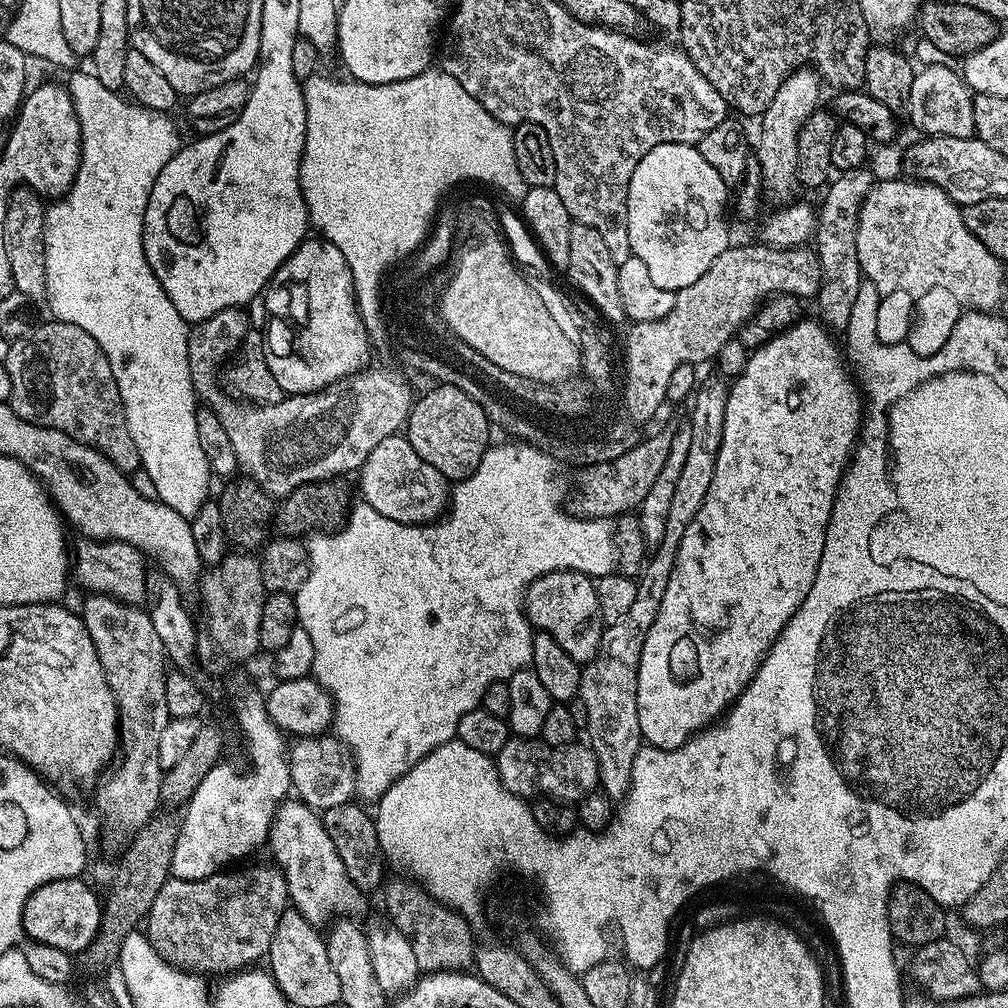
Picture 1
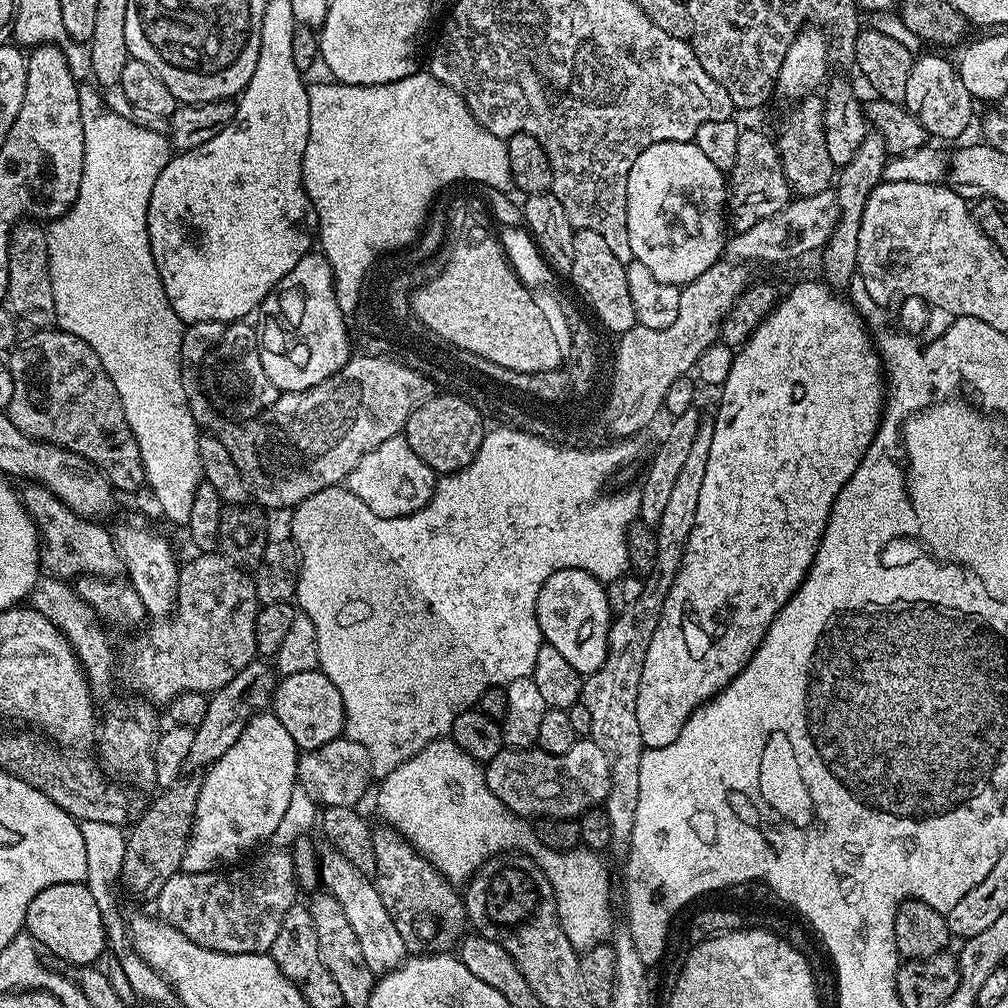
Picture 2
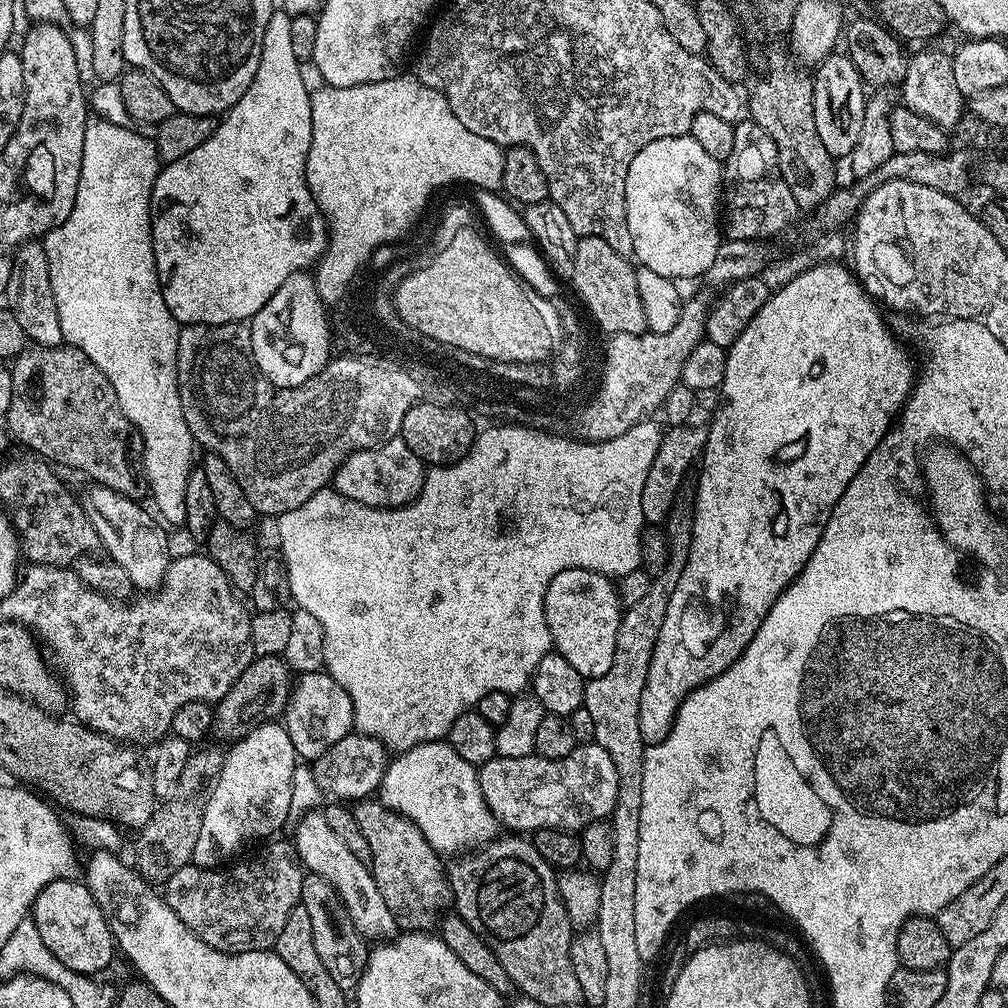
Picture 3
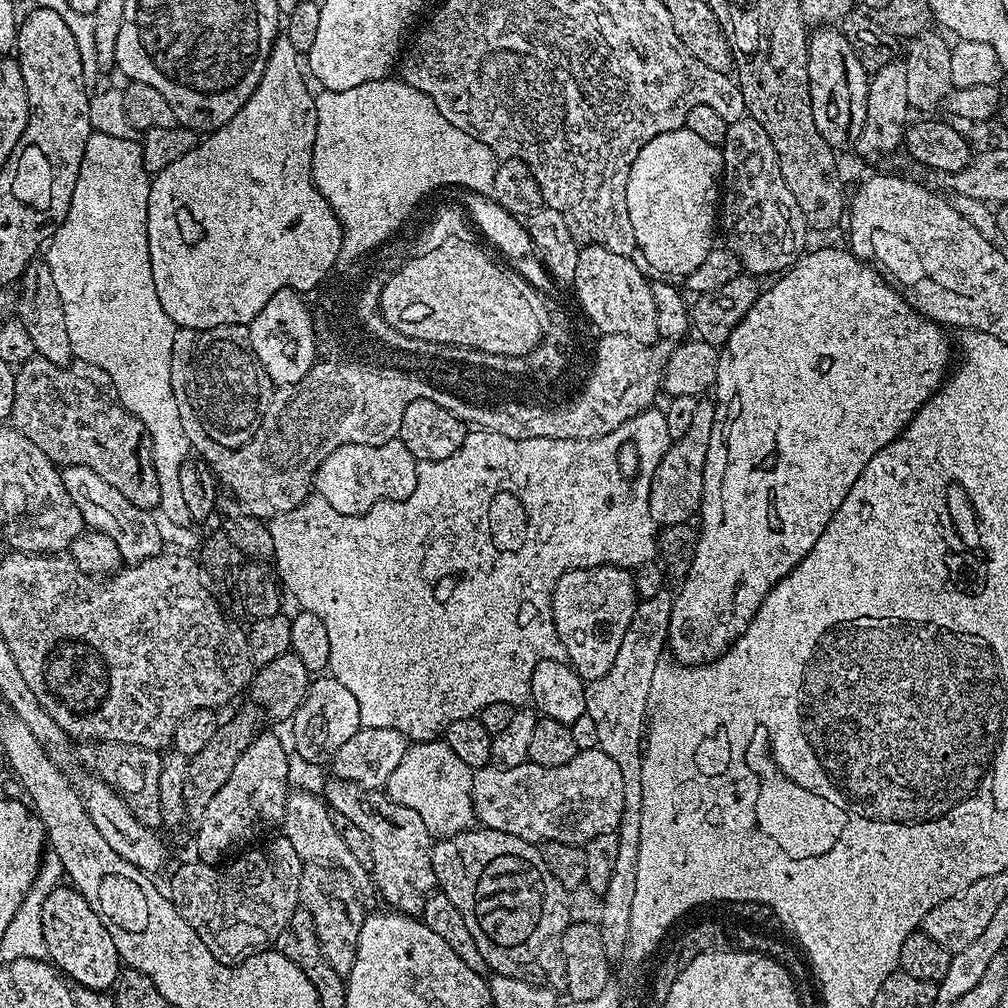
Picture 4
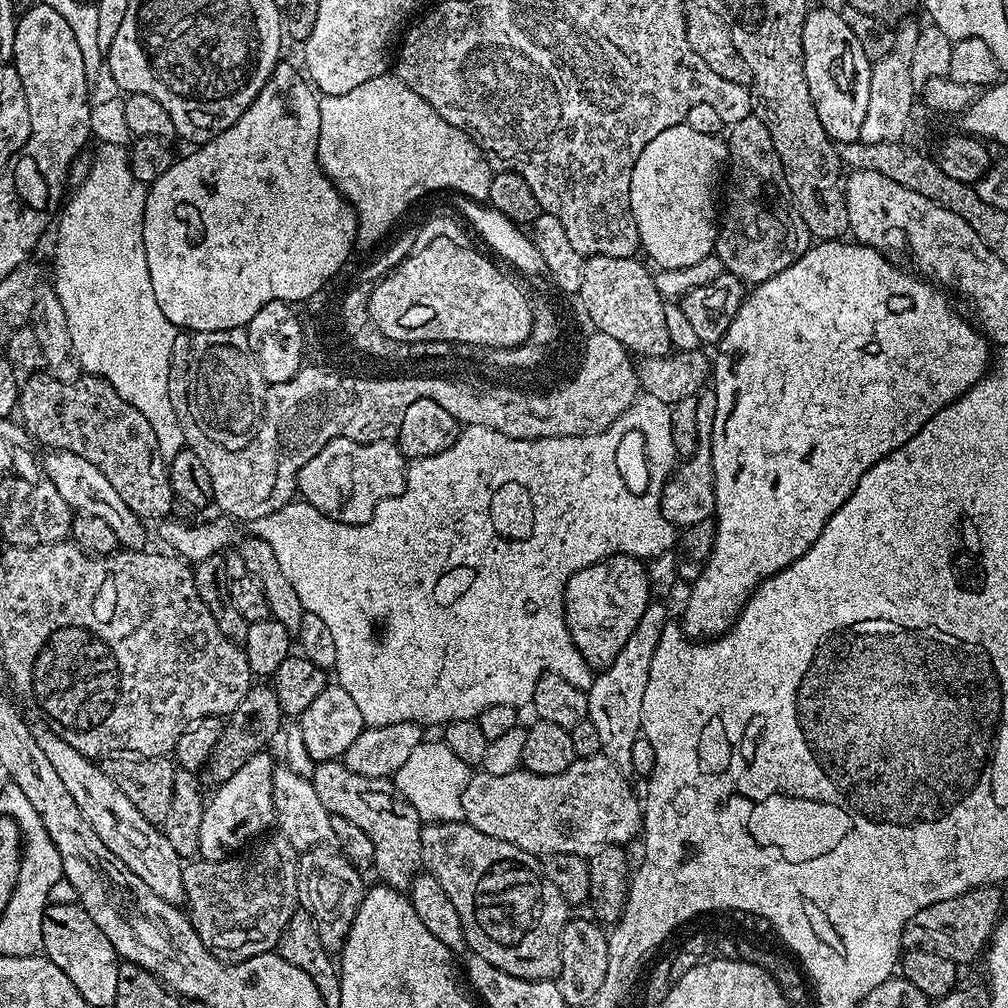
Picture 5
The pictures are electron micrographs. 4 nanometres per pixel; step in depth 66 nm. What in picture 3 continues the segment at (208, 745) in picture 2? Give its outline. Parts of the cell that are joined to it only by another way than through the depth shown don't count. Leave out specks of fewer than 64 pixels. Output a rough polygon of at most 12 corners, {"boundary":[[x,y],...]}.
{"boundary":[[256,656],[215,705],[215,735],[235,742],[275,721],[294,673]]}

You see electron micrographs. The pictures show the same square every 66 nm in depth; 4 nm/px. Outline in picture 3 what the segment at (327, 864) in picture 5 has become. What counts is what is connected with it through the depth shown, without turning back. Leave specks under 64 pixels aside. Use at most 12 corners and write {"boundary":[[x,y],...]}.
{"boundary":[[305,875],[314,951],[355,993],[369,949],[338,890]]}

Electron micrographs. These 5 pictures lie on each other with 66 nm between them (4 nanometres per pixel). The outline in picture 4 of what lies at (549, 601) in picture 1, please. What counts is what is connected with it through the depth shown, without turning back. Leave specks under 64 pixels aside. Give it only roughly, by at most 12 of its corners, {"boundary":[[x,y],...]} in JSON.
{"boundary":[[617,564],[558,578],[554,626],[585,682],[614,666],[637,603]]}

